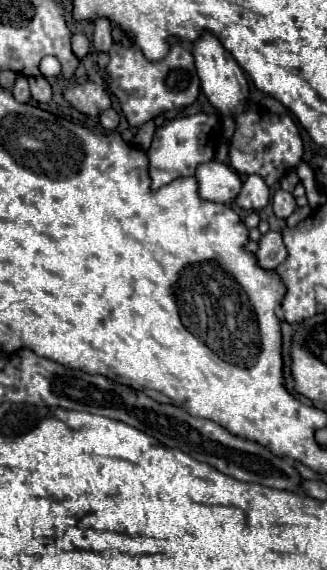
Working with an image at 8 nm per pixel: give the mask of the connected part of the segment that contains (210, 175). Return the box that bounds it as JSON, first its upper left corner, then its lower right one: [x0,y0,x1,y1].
[196,161,244,205]

